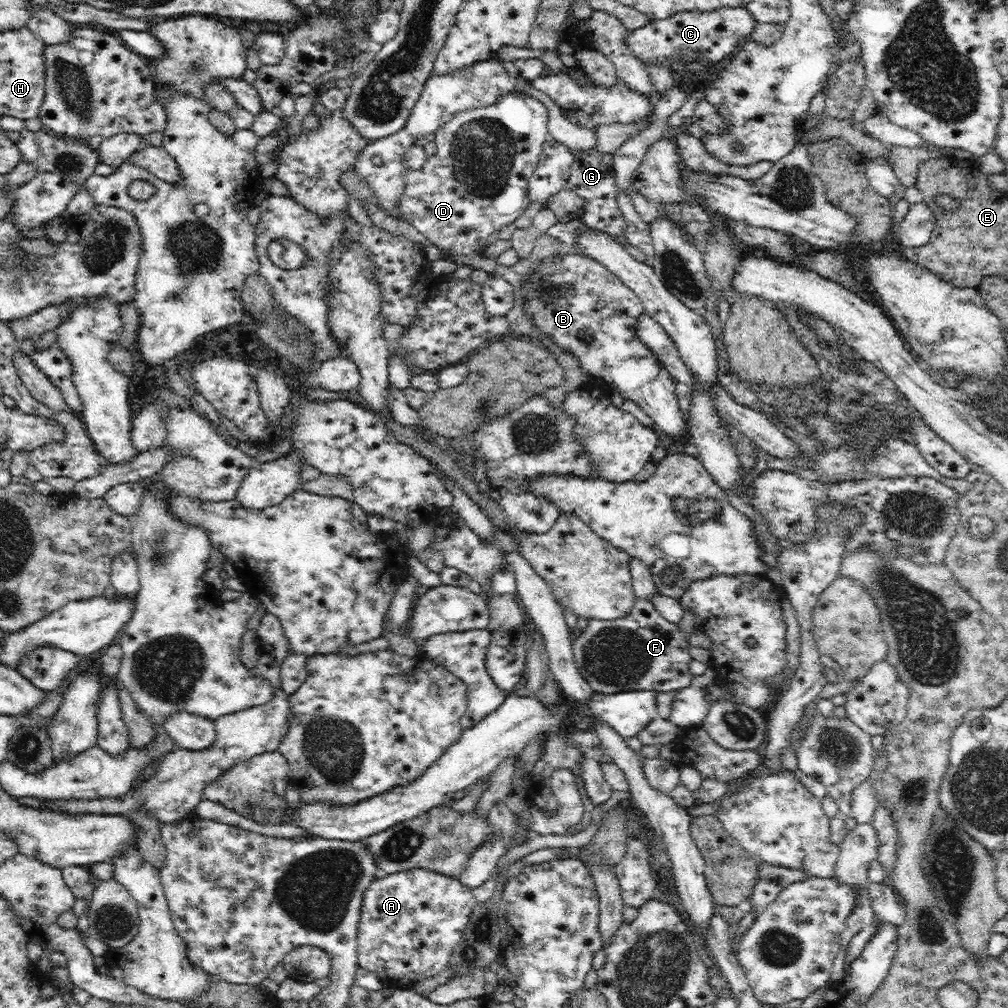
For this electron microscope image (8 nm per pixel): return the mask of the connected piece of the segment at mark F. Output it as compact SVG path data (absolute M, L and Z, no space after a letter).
M646 598L636 599L634 606L626 616L616 620L588 619L586 628L580 630L573 642L575 663L595 692L614 694L630 690L655 690L656 692L680 692L691 685L693 674L690 671L690 642L688 633L680 625L671 623L656 610Z

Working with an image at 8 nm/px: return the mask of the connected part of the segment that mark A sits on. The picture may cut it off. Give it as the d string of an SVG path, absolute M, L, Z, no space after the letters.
M424 868L380 874L372 880L362 898L356 936L358 964L367 971L369 982L396 989L412 988L413 984L430 980L442 969L449 968L452 953L462 940L473 908L478 904L471 889L459 878Z

